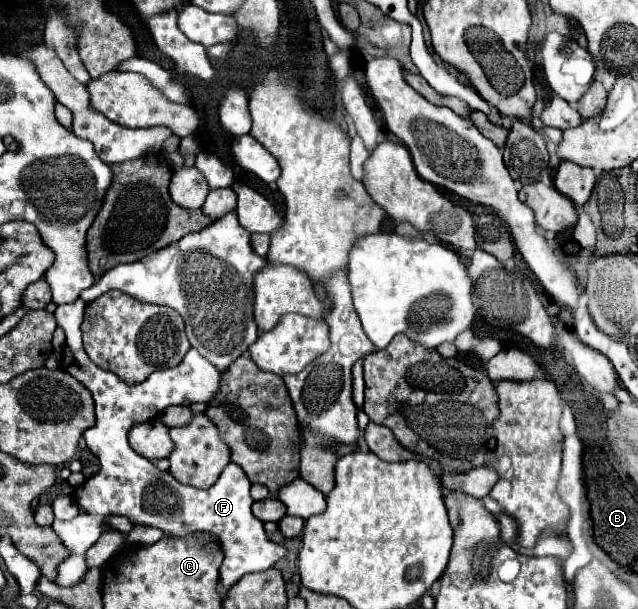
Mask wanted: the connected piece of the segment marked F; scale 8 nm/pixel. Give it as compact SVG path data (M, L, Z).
M80 299L68 305L58 305L54 317L58 321L58 327L62 327L66 333L62 367L92 393L96 403L96 425L84 431L84 441L88 449L98 457L100 473L90 477L74 491L76 503L80 505L80 509L84 509L84 513L80 513L70 522L55 519L52 523L52 528L68 549L68 557L58 565L56 585L72 587L84 579L84 575L88 573L86 551L99 539L103 532L100 527L104 525L104 519L108 515L124 515L132 523L158 527L174 537L184 537L196 531L212 533L214 537L218 537L224 553L220 575L220 583L224 587L232 587L246 573L264 571L272 567L278 559L286 555L286 549L282 545L272 543L266 535L264 523L252 515L252 483L236 463L228 463L210 489L196 489L176 481L168 471L160 471L152 461L134 453L134 449L128 445L128 431L132 429L132 425L154 419L170 405L210 401L218 391L220 371L212 367L210 361L206 361L192 347L176 367L156 371L146 381L128 385L116 373L94 365L94 361L84 353L80 335L84 307L86 303Z

